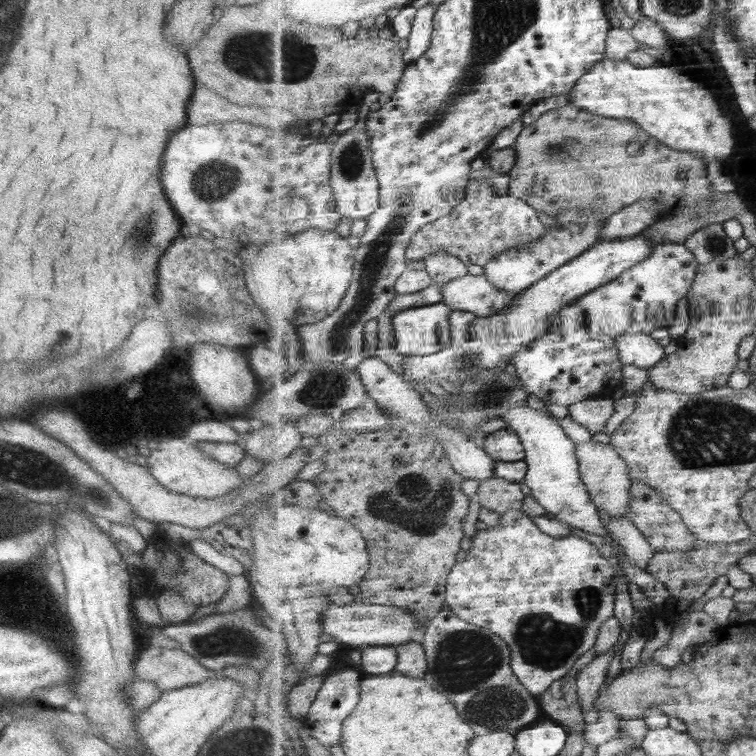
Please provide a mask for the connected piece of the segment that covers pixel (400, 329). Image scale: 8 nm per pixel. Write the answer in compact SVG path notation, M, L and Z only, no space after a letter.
M443 301L438 303L408 308L392 318L395 338L395 350L400 356L425 356L435 354L451 344L451 317L452 308Z

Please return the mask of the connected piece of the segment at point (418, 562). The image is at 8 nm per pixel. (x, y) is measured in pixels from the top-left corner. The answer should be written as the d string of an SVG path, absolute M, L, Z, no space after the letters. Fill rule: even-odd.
M379 406L379 409L383 414L388 416L390 426L379 431L367 431L364 433L342 431L333 426L329 427L327 431L312 441L318 442L328 448L328 451L321 458L324 461L322 471L312 481L319 487L321 494L324 496L324 502L328 506L331 506L332 510L337 512L337 516L341 516L343 520L349 520L349 524L361 528L361 534L369 540L368 552L371 560L371 568L369 569L368 575L365 576L363 582L359 585L359 601L365 604L391 605L408 609L408 612L411 612L416 620L420 622L420 629L412 640L421 643L423 642L423 638L425 638L428 624L431 624L431 620L440 614L448 599L448 579L453 567L457 564L459 552L462 552L461 542L465 538L463 522L465 522L465 518L469 514L469 496L461 490L461 484L463 484L463 480L465 479L464 476L461 476L461 473L452 467L447 452L444 452L444 445L440 443L440 440L436 436L429 434L422 424L415 424L406 418L398 418L394 414L390 414L390 410L387 410L384 406Z

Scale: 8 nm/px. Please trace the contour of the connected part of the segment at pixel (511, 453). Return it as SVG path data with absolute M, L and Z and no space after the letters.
M511 428L498 429L488 434L483 447L496 461L519 462L526 459L522 438Z

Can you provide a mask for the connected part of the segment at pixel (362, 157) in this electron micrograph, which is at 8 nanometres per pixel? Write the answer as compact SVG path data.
M360 112L357 123L349 130L342 133L337 141L333 141L333 166L332 166L332 189L336 196L338 213L349 220L364 220L379 210L380 207L380 181L377 170L372 161L371 140L368 135L368 116Z

